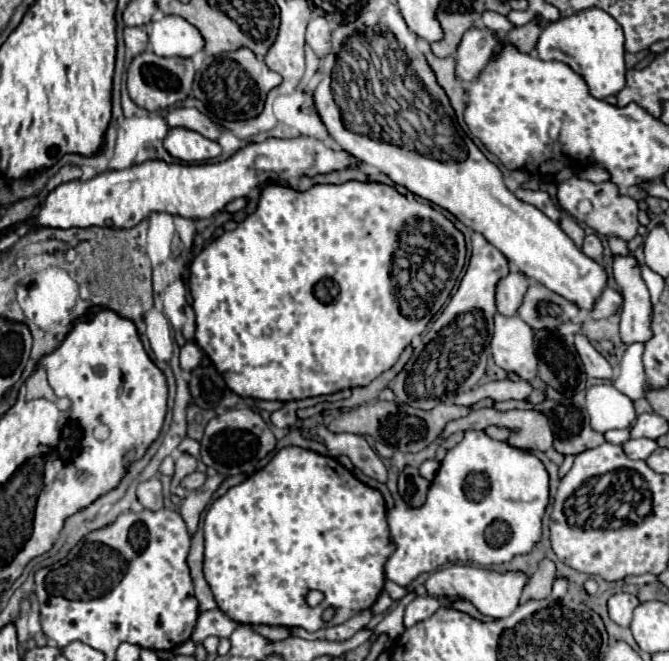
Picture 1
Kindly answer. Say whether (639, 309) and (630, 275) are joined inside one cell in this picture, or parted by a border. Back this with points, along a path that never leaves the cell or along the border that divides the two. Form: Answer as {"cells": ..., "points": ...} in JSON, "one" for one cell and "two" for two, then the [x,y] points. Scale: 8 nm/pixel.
{"cells":"one","points":[[634,304]]}

